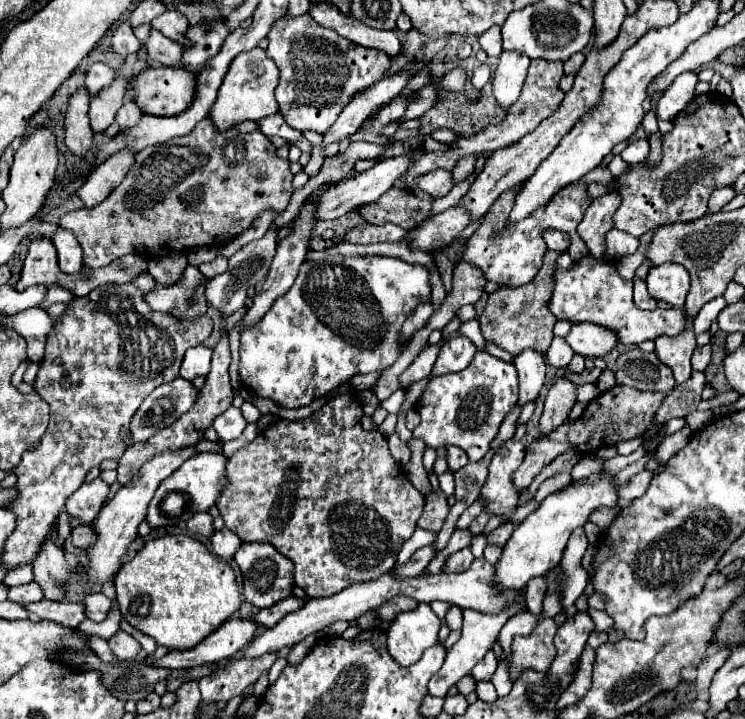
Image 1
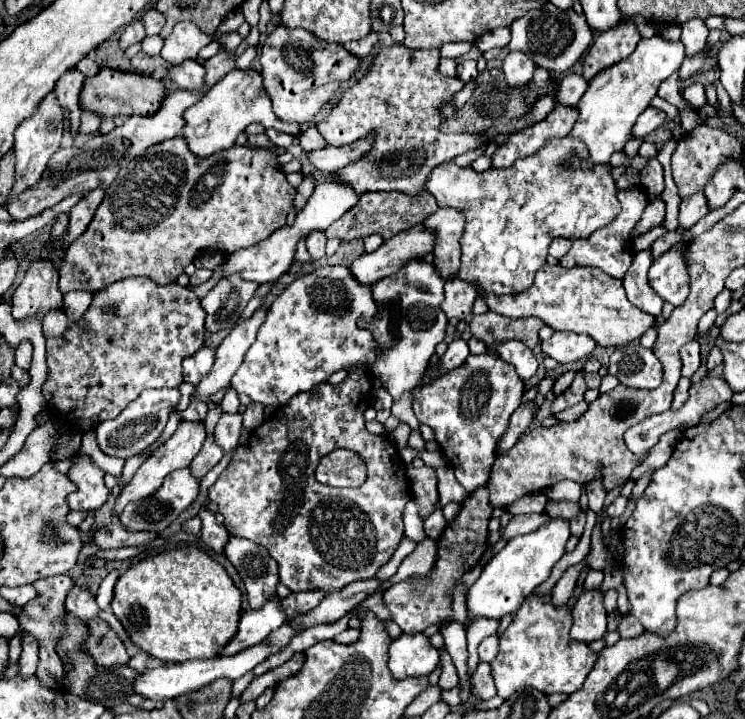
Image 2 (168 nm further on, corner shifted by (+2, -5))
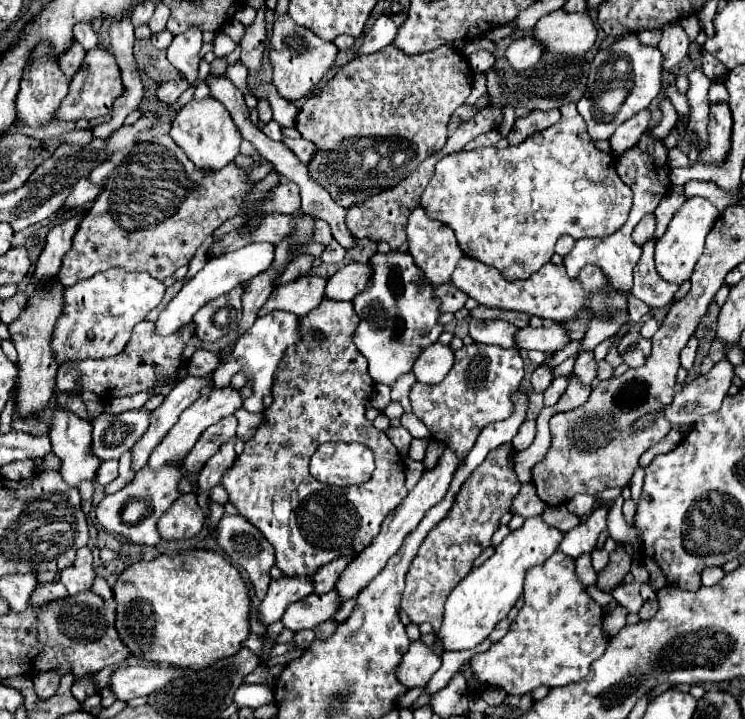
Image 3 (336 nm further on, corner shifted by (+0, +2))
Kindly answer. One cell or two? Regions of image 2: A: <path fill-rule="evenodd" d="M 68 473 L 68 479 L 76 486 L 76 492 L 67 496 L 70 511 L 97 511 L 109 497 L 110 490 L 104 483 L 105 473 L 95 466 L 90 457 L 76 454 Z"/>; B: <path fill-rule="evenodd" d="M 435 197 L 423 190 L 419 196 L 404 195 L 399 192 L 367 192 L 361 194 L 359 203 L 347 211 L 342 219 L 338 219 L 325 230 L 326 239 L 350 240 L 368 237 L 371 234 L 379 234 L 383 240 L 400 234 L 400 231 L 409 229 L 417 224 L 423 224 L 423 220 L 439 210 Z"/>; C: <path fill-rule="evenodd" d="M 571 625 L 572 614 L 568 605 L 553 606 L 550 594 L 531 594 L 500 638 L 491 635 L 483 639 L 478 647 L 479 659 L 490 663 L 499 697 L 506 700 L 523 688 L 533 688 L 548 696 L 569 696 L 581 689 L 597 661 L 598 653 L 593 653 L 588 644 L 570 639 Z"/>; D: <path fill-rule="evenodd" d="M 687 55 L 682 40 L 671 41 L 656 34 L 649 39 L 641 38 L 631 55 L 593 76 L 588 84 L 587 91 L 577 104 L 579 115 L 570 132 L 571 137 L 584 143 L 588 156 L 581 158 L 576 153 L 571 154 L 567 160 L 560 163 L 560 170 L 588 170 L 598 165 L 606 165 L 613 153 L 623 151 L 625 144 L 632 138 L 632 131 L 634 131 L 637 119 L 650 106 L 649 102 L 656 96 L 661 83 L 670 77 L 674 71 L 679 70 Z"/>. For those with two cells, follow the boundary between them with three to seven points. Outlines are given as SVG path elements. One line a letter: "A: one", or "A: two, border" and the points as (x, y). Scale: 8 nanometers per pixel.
A: one
B: one
C: two, border (500, 638), (498, 650), (490, 664)
D: one

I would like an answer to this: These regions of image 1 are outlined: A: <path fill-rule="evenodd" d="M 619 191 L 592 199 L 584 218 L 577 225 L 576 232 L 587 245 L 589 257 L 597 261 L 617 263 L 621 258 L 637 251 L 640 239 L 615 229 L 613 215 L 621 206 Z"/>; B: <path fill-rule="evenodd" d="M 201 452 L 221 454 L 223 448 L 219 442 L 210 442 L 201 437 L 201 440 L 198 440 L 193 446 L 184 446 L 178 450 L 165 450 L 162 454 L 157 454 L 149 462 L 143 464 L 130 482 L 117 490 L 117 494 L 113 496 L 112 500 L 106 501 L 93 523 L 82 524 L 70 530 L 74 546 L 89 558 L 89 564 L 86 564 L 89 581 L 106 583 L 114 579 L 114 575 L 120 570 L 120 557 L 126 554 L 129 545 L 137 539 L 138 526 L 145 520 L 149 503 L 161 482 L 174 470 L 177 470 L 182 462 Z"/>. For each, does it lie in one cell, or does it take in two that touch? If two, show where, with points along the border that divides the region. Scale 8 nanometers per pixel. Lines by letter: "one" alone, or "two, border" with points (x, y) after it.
A: two, border (614, 227), (605, 235), (606, 260)
B: two, border (92, 523), (96, 540), (84, 553)

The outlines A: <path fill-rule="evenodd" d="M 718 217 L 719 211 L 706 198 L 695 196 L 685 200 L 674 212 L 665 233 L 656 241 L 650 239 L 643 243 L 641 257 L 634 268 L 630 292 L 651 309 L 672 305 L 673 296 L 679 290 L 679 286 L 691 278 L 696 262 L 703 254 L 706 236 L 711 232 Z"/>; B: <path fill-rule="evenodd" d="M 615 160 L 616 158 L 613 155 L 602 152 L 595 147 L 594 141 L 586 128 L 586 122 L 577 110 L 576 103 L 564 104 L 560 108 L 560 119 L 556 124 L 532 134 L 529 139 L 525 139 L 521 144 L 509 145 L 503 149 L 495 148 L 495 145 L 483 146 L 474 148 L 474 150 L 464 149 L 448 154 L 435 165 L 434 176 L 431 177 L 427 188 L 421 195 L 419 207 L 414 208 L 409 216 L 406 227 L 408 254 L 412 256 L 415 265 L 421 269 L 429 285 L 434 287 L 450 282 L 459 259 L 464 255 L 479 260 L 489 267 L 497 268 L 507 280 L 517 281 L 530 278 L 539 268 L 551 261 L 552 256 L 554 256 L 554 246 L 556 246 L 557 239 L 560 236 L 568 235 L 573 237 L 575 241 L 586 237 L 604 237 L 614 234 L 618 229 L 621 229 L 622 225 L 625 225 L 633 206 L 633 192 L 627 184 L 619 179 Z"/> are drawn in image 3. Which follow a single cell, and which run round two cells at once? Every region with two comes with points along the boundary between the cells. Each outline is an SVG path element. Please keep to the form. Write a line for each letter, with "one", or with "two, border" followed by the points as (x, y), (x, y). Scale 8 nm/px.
A: two, border (656, 241), (653, 245), (653, 261), (656, 272), (663, 279), (679, 285)
B: two, border (420, 205), (427, 215), (444, 223), (454, 233), (456, 242), (463, 255)

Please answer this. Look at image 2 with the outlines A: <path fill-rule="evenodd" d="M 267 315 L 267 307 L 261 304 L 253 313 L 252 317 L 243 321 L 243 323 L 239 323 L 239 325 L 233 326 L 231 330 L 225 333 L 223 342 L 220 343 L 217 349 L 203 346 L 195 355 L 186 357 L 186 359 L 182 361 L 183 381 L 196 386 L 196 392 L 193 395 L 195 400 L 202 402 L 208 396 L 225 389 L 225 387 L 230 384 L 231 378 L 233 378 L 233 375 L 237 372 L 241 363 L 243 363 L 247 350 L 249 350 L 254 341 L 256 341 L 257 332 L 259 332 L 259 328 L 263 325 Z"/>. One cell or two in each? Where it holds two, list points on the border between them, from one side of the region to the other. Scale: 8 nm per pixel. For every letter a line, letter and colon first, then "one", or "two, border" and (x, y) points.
A: two, border (216, 349), (211, 368), (196, 385)

